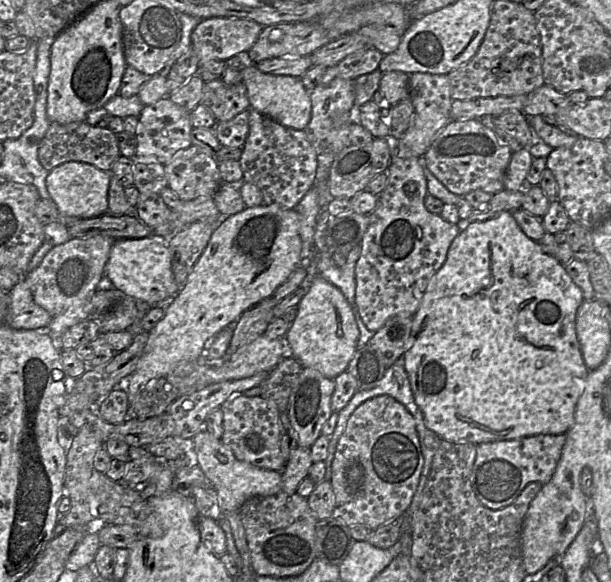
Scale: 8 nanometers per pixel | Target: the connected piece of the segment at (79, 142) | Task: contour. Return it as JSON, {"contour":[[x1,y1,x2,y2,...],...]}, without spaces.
{"contour":[[86,121,68,124,50,123,38,148,38,160,48,172,70,161,87,163,99,170,109,172,119,156,121,154,116,135,108,127,91,126]]}

